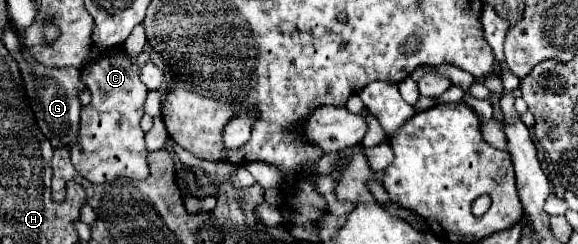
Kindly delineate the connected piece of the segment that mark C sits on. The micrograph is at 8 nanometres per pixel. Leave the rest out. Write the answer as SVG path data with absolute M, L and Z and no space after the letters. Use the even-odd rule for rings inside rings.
M110 50L102 52L98 60L82 68L82 80L92 92L92 104L82 108L82 140L78 140L78 148L72 148L72 164L78 168L80 176L94 184L110 182L114 178L144 180L148 176L148 152L144 146L144 132L140 128L148 90L138 80L138 64L148 60L148 52L128 56L124 50ZM106 102L112 104L120 114L106 114Z

